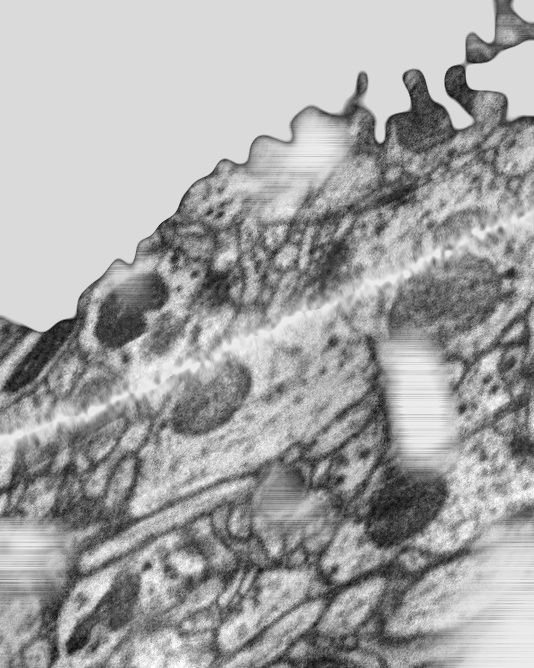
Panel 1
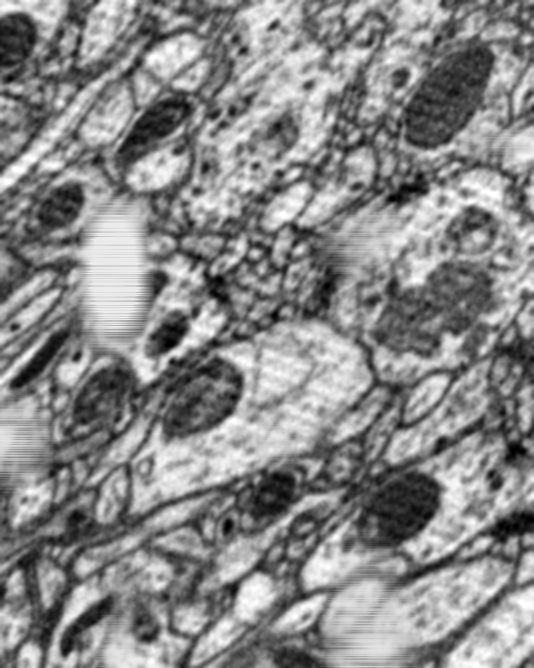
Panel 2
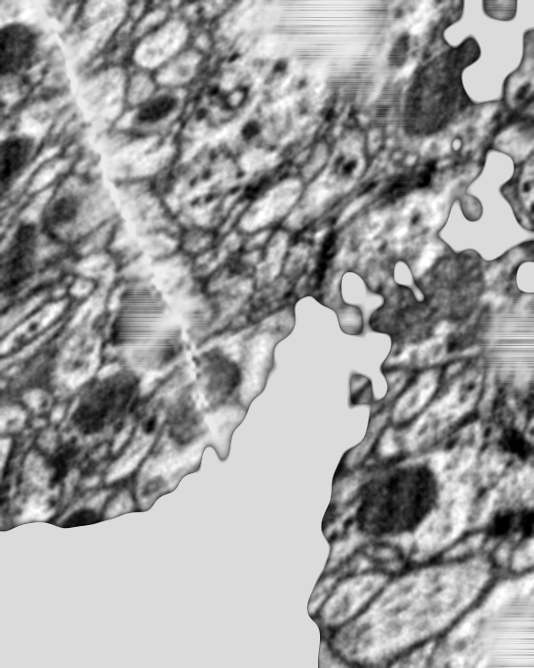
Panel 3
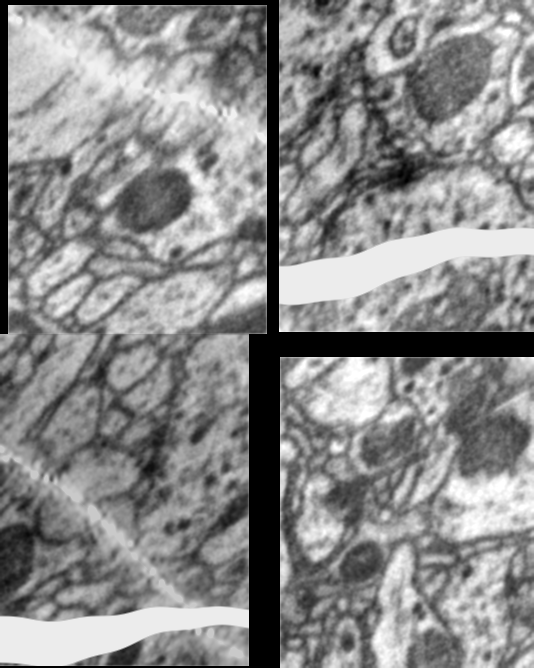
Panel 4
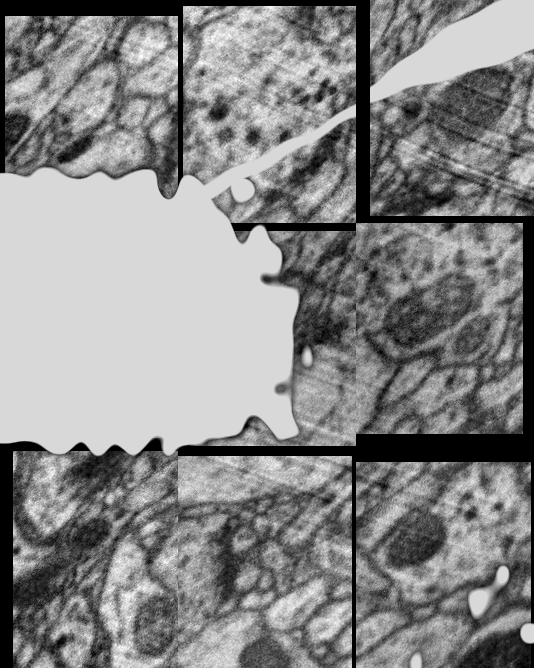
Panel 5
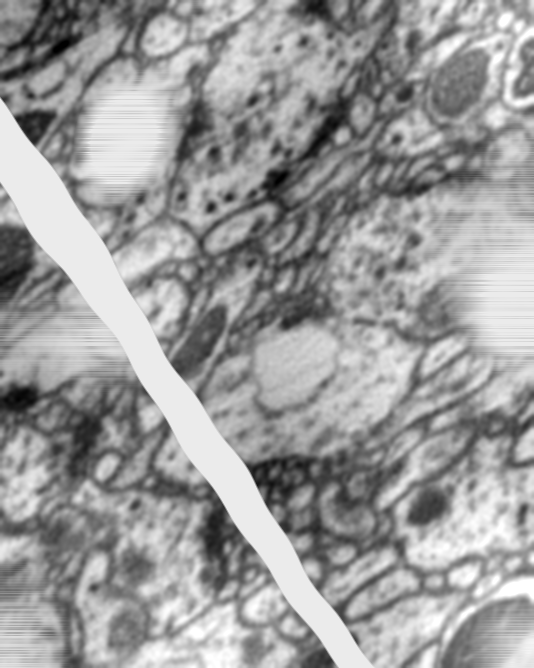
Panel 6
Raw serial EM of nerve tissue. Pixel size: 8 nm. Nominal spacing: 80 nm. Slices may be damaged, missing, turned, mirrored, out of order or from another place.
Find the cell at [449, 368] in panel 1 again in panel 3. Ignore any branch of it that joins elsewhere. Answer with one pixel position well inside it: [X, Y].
[424, 387]

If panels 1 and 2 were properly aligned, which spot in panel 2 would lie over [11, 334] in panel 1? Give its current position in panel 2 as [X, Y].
[21, 330]

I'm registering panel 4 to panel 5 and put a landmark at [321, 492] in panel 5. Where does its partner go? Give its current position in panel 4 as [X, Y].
[65, 163]

